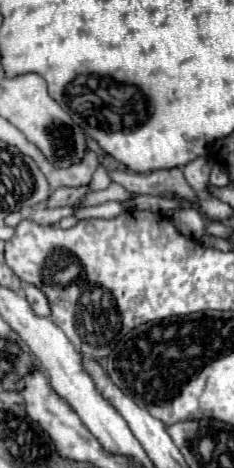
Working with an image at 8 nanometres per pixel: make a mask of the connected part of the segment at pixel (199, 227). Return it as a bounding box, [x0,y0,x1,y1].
[169,208,207,240]

